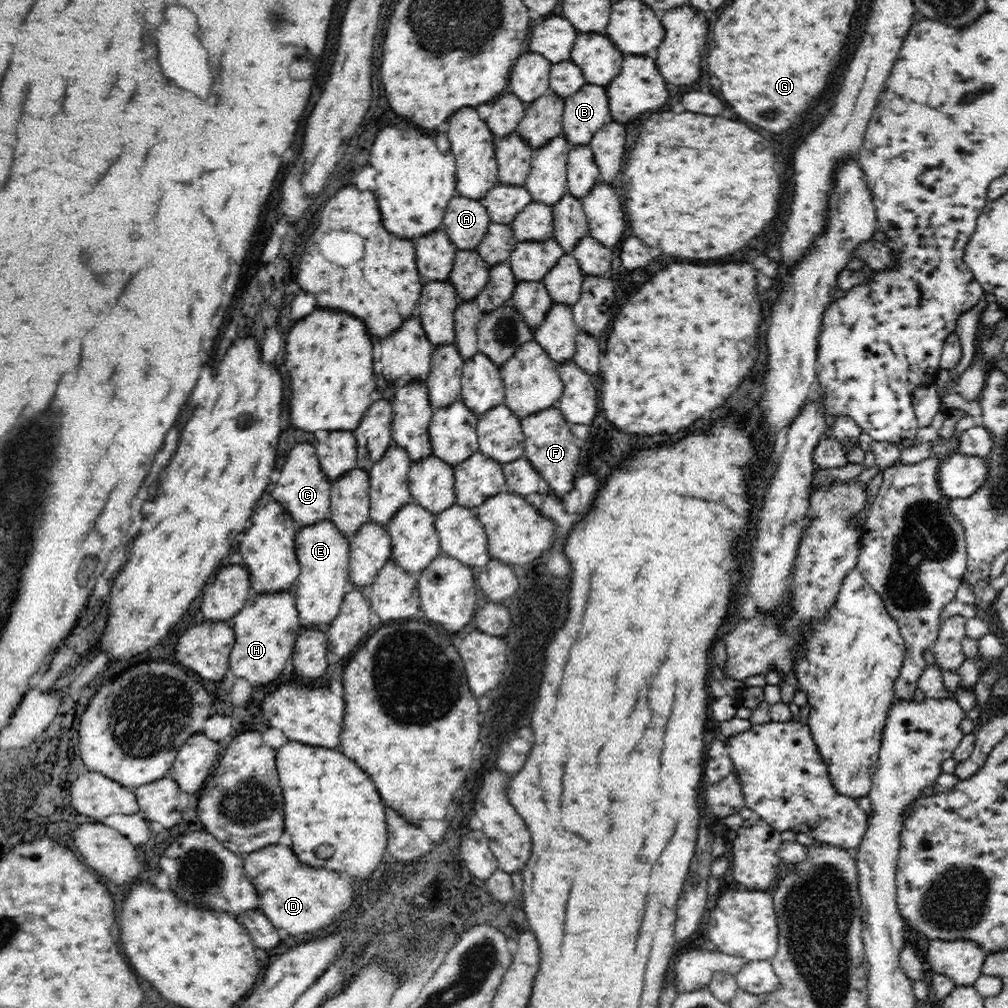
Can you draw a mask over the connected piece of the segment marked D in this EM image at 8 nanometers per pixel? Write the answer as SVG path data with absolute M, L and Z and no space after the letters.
M277 843L256 852L241 854L241 857L244 872L258 895L261 911L267 915L270 923L274 924L276 929L286 928L289 935L298 936L300 940L310 938L312 934L320 934L322 930L336 924L352 904L352 886L348 882L350 879L328 868L314 868L302 863L291 846L280 846Z

